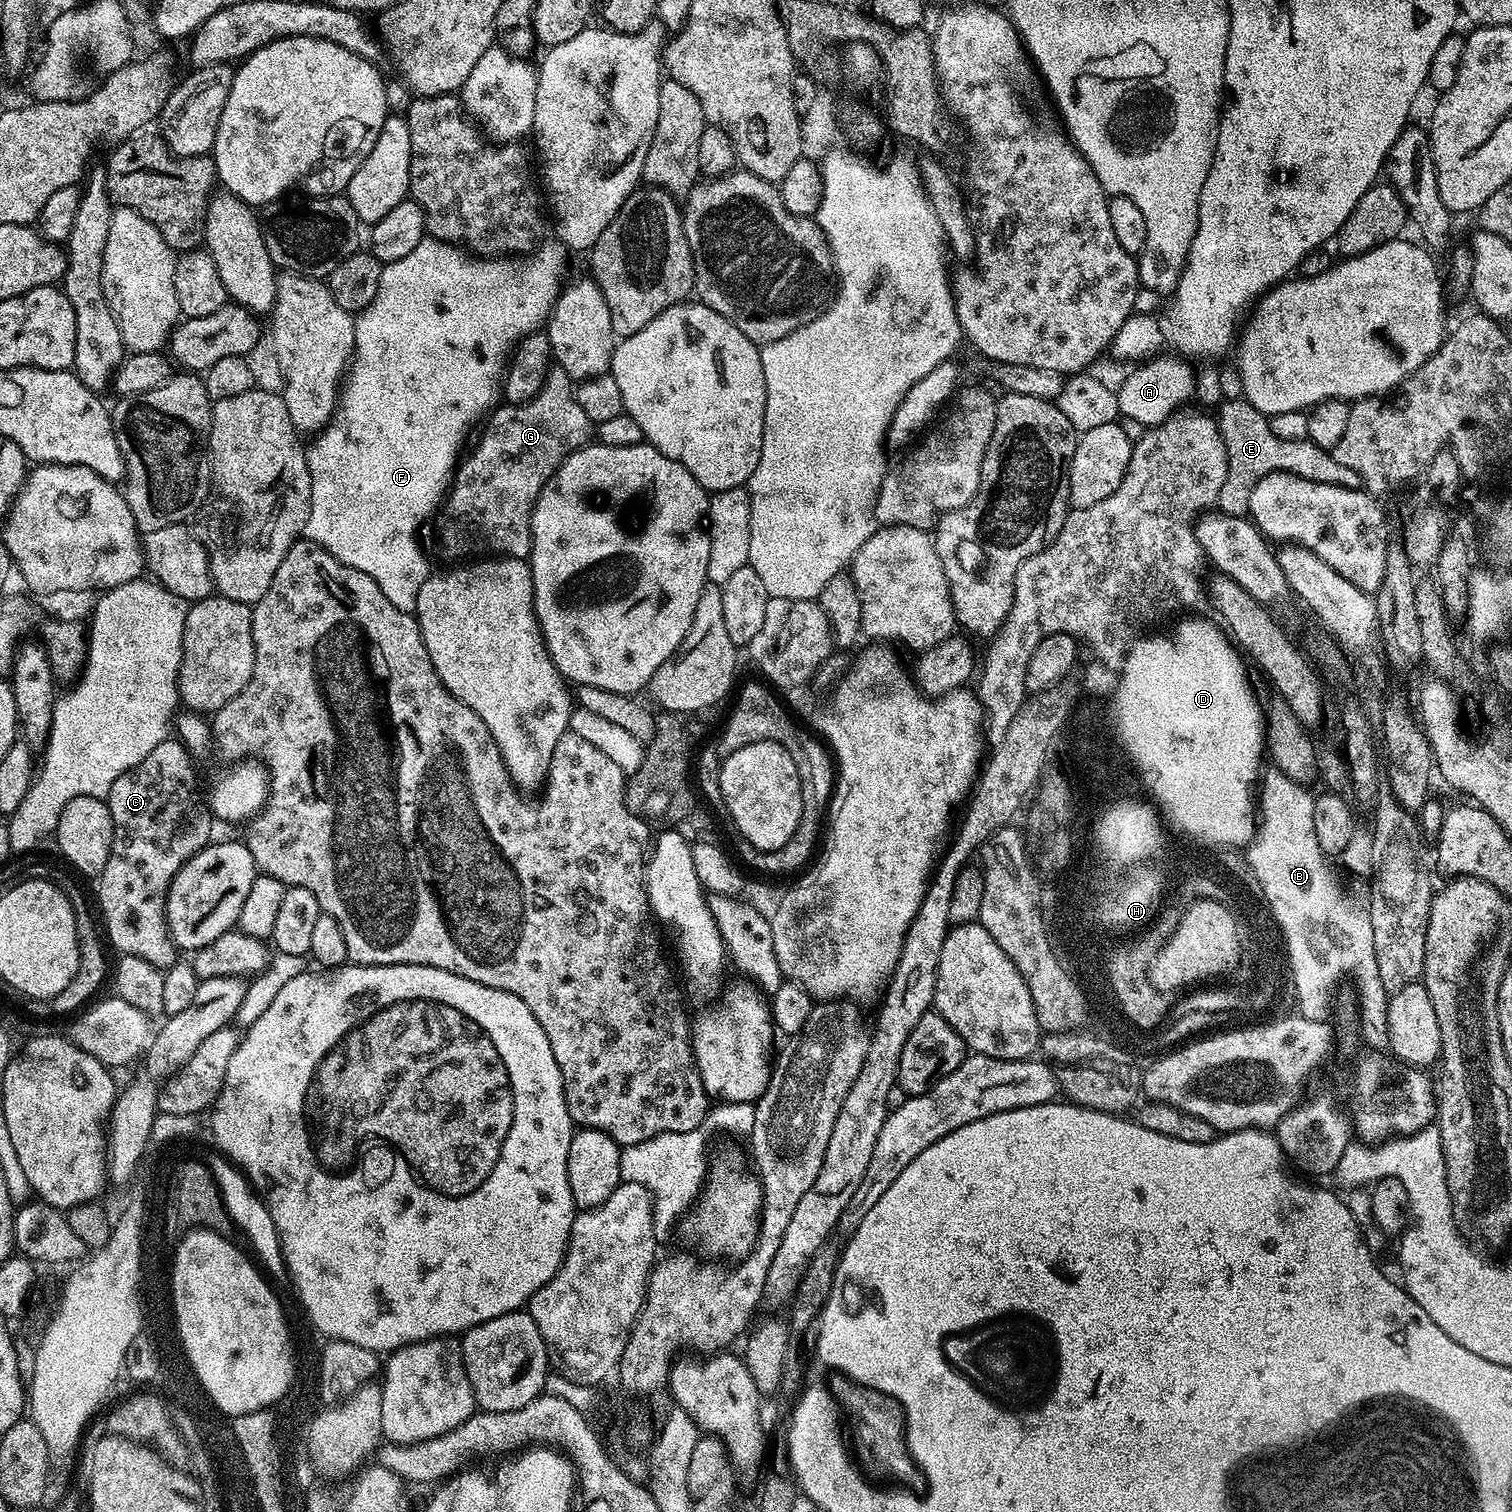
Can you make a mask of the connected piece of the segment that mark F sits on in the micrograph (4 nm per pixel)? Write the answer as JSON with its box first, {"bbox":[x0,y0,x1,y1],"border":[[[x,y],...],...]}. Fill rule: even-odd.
{"bbox":[306,238,569,613],"border":[[[426,238],[421,244],[414,246],[414,250],[406,254],[406,258],[398,258],[398,262],[383,265],[382,278],[378,282],[378,294],[374,302],[370,302],[370,306],[366,306],[355,317],[356,350],[352,353],[352,363],[346,372],[346,383],[336,405],[336,414],[332,417],[332,423],[311,437],[312,445],[309,443],[306,448],[312,483],[306,536],[318,546],[325,548],[334,558],[338,558],[338,562],[362,570],[362,574],[370,574],[370,578],[378,582],[378,590],[382,590],[382,594],[386,594],[386,598],[390,598],[390,602],[394,602],[398,610],[415,613],[418,590],[422,590],[422,582],[426,582],[430,575],[428,560],[424,557],[419,542],[416,541],[420,523],[428,515],[429,519],[439,509],[461,459],[460,447],[468,436],[468,427],[476,419],[479,421],[497,403],[502,392],[502,377],[516,345],[528,333],[541,331],[545,327],[547,318],[552,312],[552,304],[560,296],[562,287],[560,279],[568,268],[568,257],[569,253],[559,242],[541,243],[523,258],[481,258],[469,254],[463,247],[455,244]]]}

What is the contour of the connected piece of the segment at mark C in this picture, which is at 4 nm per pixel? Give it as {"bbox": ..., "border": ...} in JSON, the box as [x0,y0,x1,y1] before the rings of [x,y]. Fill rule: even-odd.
{"bbox":[96,738,214,970],"border":[[[166,738],[158,746],[154,746],[138,766],[116,778],[110,786],[110,794],[106,797],[110,818],[114,822],[114,838],[110,846],[110,858],[100,871],[100,885],[96,888],[96,896],[100,899],[100,912],[104,915],[102,928],[106,933],[107,943],[112,943],[117,948],[117,953],[146,958],[150,966],[161,970],[167,970],[178,960],[178,949],[168,932],[168,917],[164,914],[164,904],[168,901],[168,887],[172,885],[172,880],[178,874],[178,870],[182,870],[185,862],[207,848],[213,839],[214,817],[202,796],[196,793],[196,772],[193,763],[195,761],[191,753],[179,739]]]}

